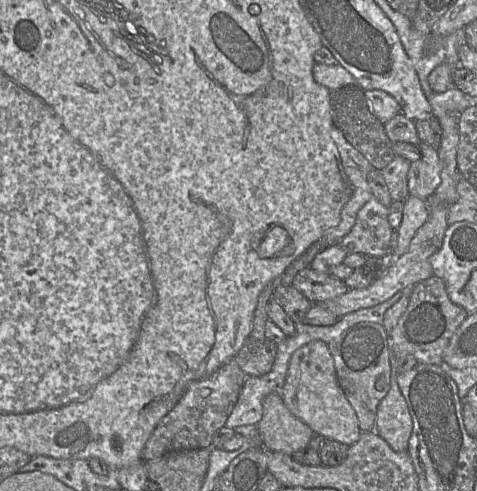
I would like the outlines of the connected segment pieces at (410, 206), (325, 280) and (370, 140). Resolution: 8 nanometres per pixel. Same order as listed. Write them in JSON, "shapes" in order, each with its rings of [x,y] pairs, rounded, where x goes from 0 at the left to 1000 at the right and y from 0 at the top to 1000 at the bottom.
{"shapes":[[[[855,397],[847,407],[843,450],[834,468],[832,499],[818,523],[834,523],[853,513],[872,470],[891,454],[899,440],[893,409]]],[[[652,544],[629,550],[612,580],[635,597],[654,619],[706,607],[734,591],[723,572],[665,554]]],[[[751,171],[694,183],[692,214],[700,255],[784,342],[801,346],[828,322],[824,291],[811,277],[801,248],[784,232],[776,206],[765,193],[765,183]]]]}

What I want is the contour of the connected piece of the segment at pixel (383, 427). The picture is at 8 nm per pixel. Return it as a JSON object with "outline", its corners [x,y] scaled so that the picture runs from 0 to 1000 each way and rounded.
{"outline":[[[820,719],[818,792],[799,815],[788,845],[786,880],[828,921],[855,921],[866,855],[832,778],[832,733]]]}

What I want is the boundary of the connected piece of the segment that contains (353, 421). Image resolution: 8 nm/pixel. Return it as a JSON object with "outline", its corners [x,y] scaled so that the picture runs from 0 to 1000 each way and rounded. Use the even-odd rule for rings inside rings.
{"outline":[[[656,692],[612,721],[589,807],[606,837],[644,864],[658,884],[730,908],[753,896],[759,884],[753,857],[709,780],[686,699]]]}

